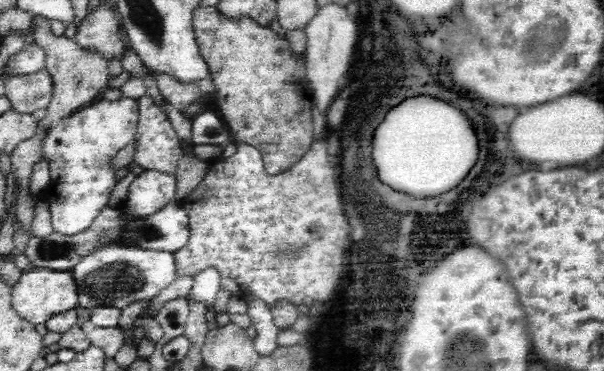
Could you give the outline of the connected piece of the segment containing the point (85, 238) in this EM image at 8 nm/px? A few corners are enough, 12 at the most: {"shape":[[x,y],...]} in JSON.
{"shape":[[107,206],[86,231],[32,236],[31,268],[73,270],[105,245],[173,253],[188,243],[185,208],[130,217]]}

